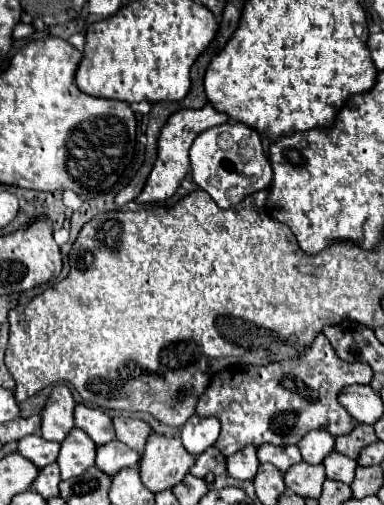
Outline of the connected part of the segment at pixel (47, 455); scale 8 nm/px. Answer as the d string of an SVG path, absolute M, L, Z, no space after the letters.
M29 435L19 441L19 453L33 461L39 469L55 463L59 449L61 449L59 443L49 443L41 435Z

